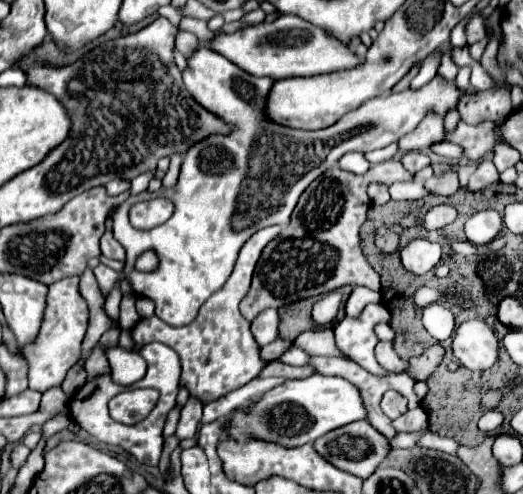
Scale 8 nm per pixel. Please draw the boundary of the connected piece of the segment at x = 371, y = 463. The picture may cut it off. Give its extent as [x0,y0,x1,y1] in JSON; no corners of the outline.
[314,420,390,478]

